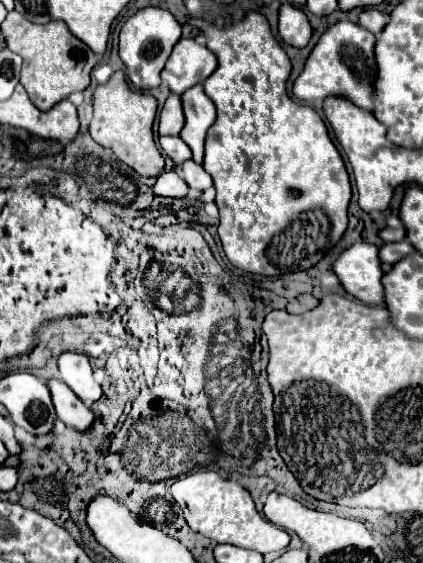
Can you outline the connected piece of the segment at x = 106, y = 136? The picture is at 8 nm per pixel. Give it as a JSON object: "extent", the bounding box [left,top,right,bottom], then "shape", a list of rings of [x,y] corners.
{"extent":[91,72,163,176],"shape":[[[115,72],[105,84],[95,88],[93,96],[93,120],[91,120],[91,136],[97,144],[111,148],[115,156],[125,162],[129,168],[139,172],[141,176],[157,176],[163,172],[163,156],[153,140],[153,122],[157,116],[157,100],[139,90],[131,90],[125,82],[125,74]]]}

